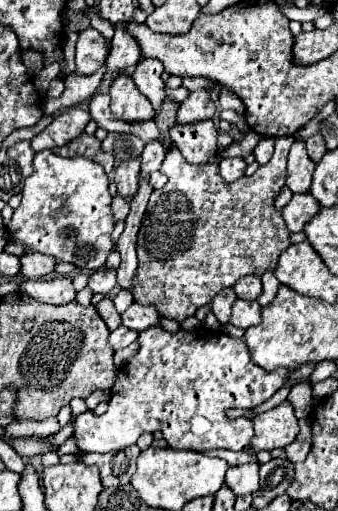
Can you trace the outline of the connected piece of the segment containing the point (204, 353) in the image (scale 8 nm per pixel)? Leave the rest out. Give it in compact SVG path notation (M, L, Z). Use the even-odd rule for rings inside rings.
M154 326L138 336L138 344L140 344L138 354L118 370L118 380L112 386L112 396L106 414L94 416L88 410L76 416L74 438L78 440L82 452L116 452L120 448L136 444L140 434L156 432L156 430L164 434L168 446L180 450L196 450L196 452L214 450L214 448L242 450L248 446L252 438L252 424L246 418L228 420L226 412L230 408L260 406L276 390L280 390L292 374L286 368L278 368L276 372L266 372L264 368L256 366L246 352L244 340L232 338L228 334L222 334L222 340L216 338L198 340L196 332L180 330L176 334L170 334L160 326Z

